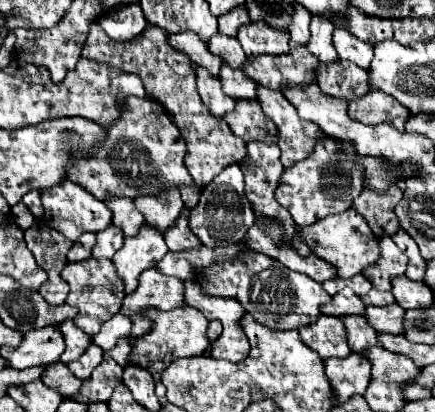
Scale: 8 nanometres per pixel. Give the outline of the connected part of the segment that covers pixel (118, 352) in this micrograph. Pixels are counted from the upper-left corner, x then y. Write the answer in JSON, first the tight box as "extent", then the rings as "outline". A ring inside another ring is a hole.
{"extent":[103,345,131,367],"outline":[[[115,345],[113,349],[103,351],[103,357],[105,359],[113,359],[121,367],[125,367],[129,363],[129,357],[131,357],[131,345]]]}

